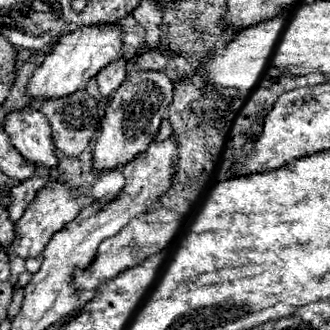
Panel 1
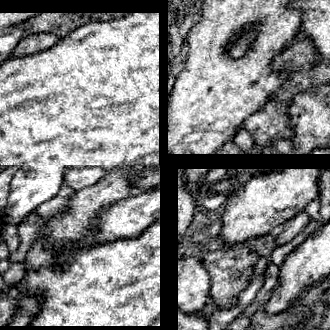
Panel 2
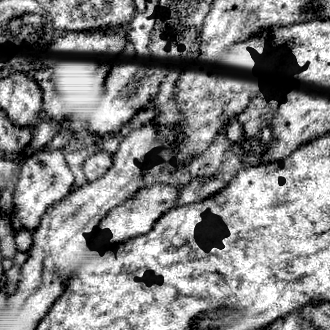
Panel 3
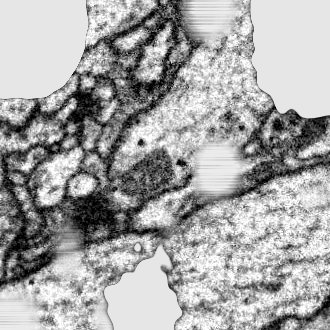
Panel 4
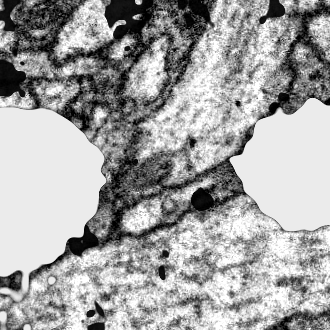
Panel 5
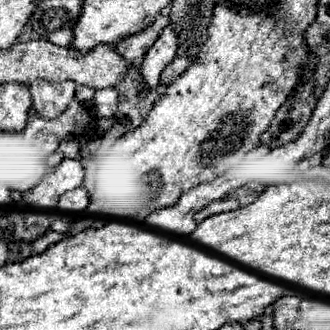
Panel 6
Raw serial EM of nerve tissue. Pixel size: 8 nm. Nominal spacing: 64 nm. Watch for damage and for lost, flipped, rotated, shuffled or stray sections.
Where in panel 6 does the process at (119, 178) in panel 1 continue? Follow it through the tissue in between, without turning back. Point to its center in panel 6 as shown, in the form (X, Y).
(76, 201)

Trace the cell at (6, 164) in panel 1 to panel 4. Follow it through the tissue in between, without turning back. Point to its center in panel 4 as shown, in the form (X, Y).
(27, 163)

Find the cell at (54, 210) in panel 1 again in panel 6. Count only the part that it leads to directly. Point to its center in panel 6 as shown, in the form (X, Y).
(43, 197)

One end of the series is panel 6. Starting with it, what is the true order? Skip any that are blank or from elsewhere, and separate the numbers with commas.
6, 4, 5, 2, 3, 1

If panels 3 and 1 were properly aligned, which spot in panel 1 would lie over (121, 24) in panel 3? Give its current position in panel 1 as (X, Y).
(129, 5)

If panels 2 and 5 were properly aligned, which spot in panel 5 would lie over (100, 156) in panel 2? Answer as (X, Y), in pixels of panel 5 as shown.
(269, 304)

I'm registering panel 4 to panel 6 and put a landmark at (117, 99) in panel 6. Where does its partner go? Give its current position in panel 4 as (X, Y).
(121, 83)

